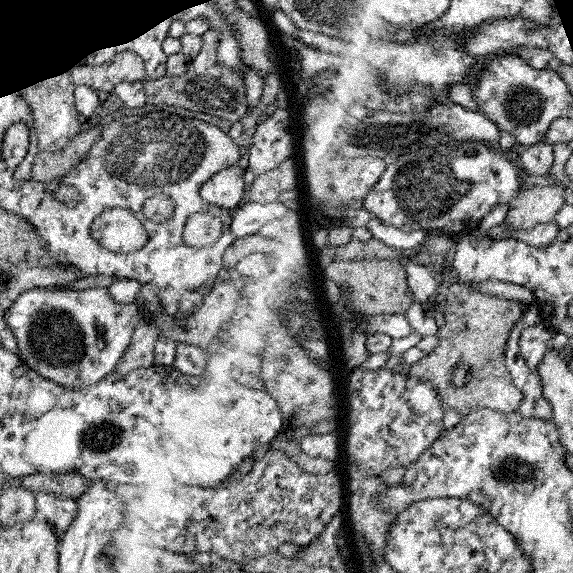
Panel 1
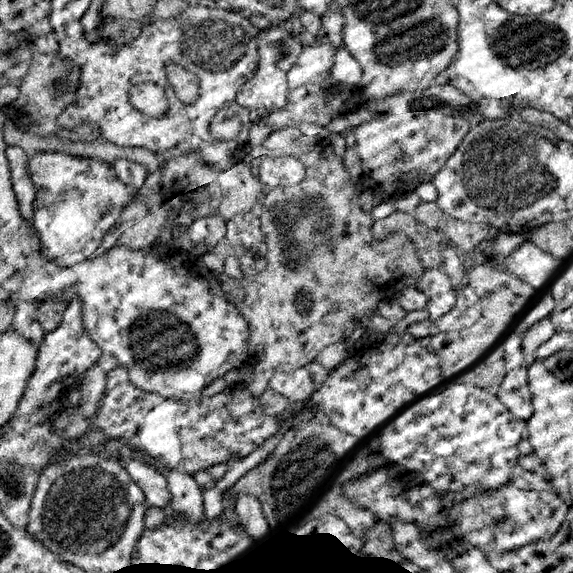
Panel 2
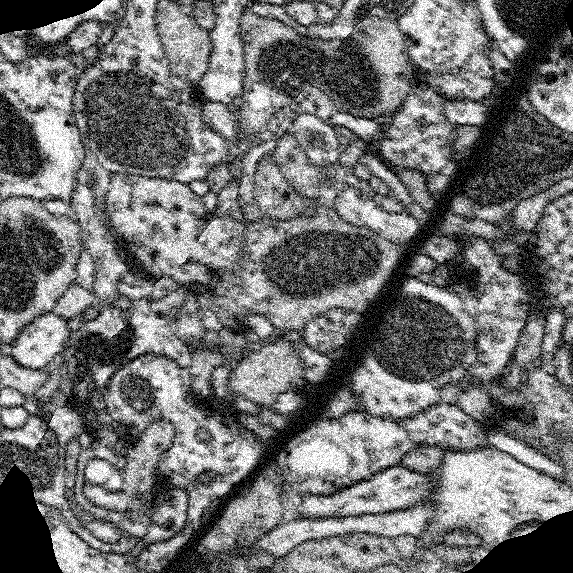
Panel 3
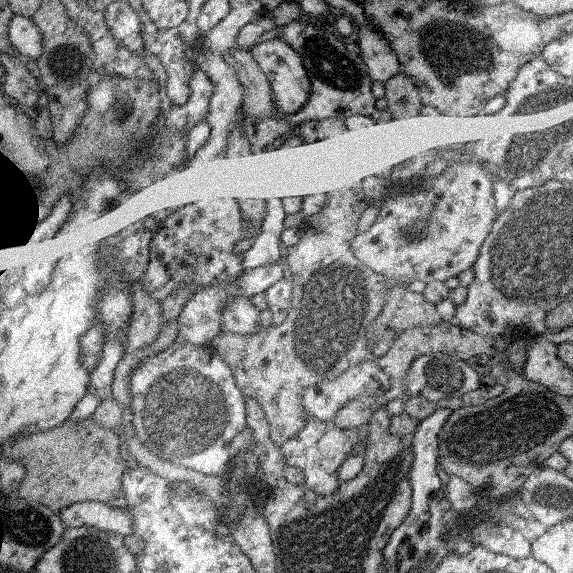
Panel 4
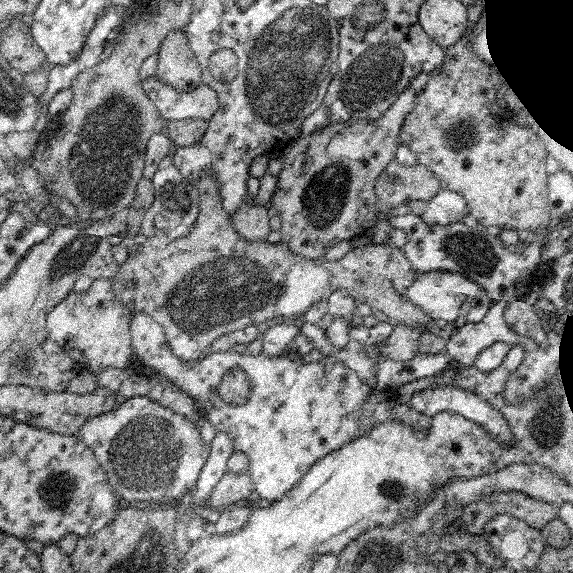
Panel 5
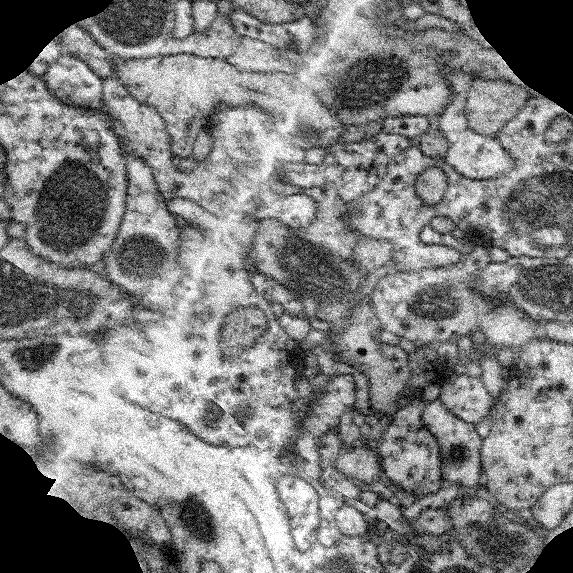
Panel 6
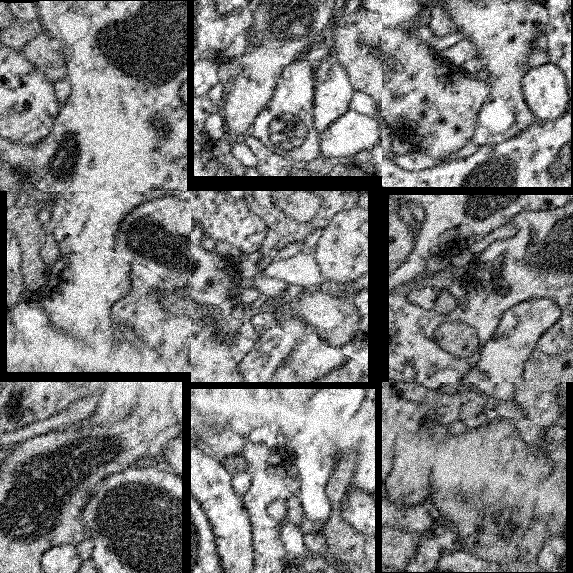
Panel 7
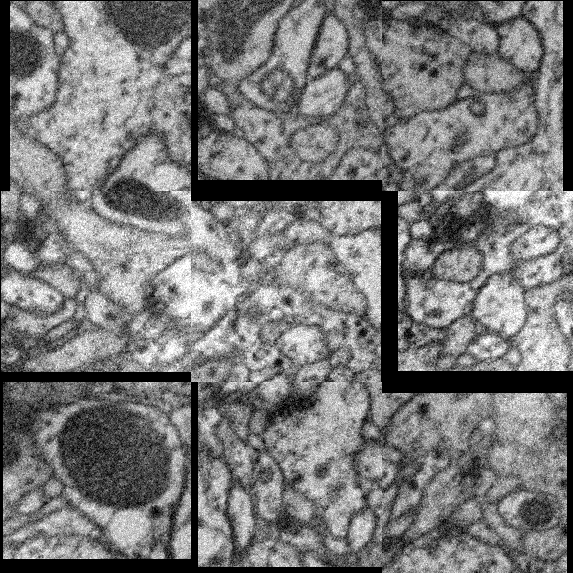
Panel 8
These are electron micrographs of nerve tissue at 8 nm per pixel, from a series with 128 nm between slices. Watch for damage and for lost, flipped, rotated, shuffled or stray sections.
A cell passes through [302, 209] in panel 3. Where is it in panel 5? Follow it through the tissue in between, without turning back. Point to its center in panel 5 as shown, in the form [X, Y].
[252, 222]

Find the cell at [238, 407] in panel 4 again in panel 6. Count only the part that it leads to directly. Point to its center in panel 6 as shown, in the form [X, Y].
[142, 260]

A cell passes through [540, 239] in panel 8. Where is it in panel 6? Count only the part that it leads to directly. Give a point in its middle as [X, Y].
[480, 156]

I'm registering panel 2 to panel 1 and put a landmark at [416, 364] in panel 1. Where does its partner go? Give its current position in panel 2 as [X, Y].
[445, 335]

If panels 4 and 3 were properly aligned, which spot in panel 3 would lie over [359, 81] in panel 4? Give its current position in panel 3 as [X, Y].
[87, 334]

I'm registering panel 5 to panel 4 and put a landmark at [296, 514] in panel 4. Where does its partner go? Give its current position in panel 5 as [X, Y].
[48, 362]

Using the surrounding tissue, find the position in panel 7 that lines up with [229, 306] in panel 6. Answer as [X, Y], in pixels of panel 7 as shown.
[220, 363]

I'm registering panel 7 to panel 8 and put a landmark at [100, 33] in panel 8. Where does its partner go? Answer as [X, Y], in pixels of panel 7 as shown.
[103, 76]

